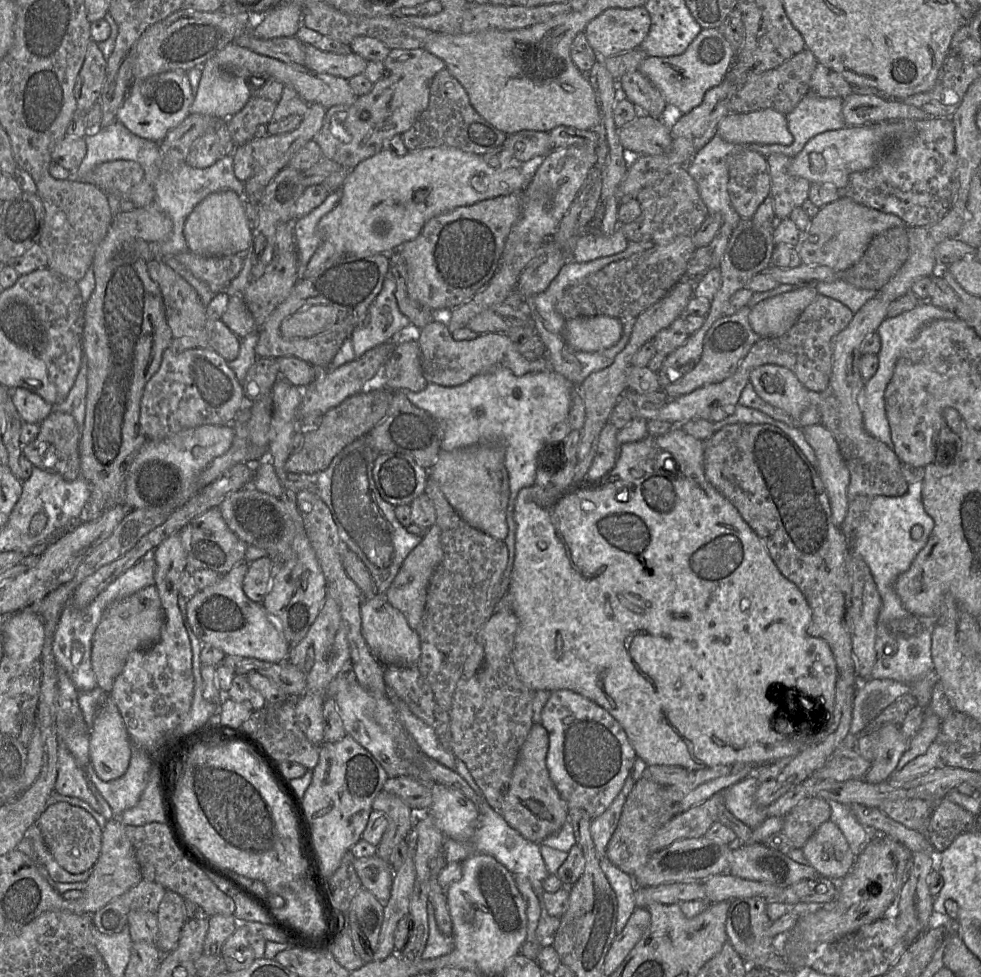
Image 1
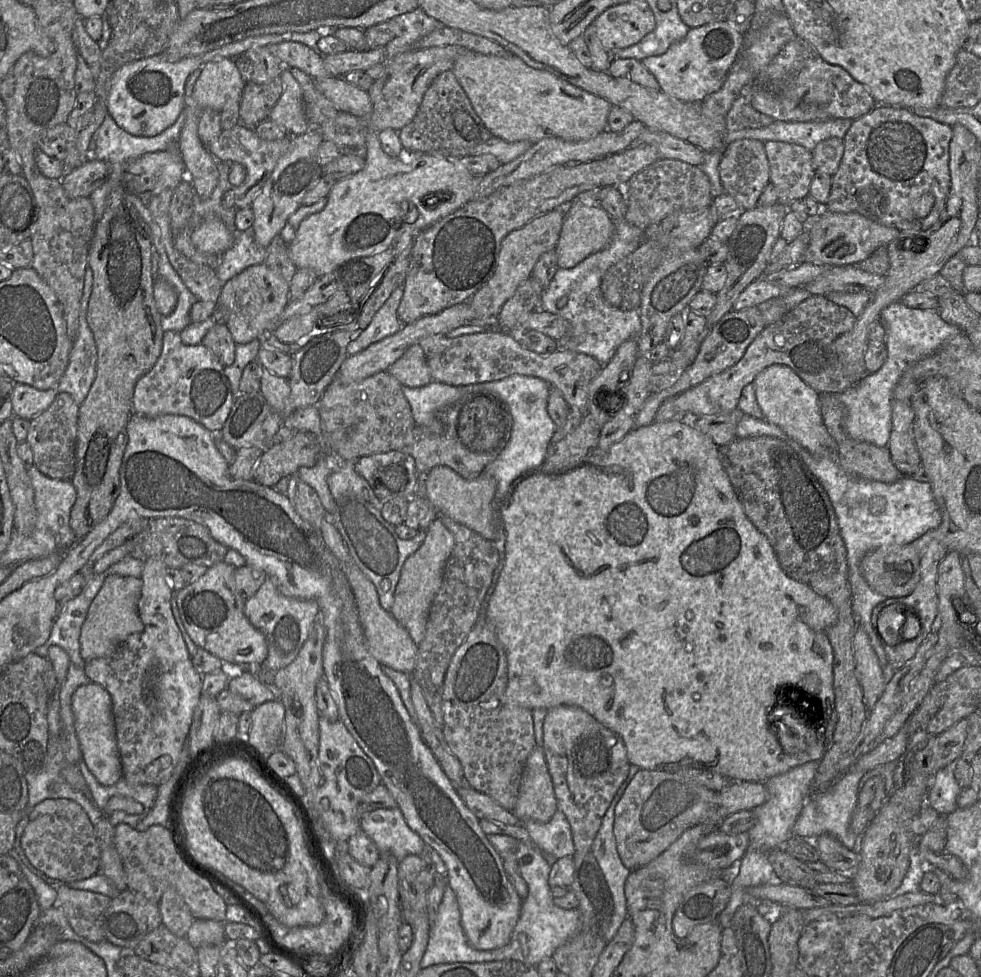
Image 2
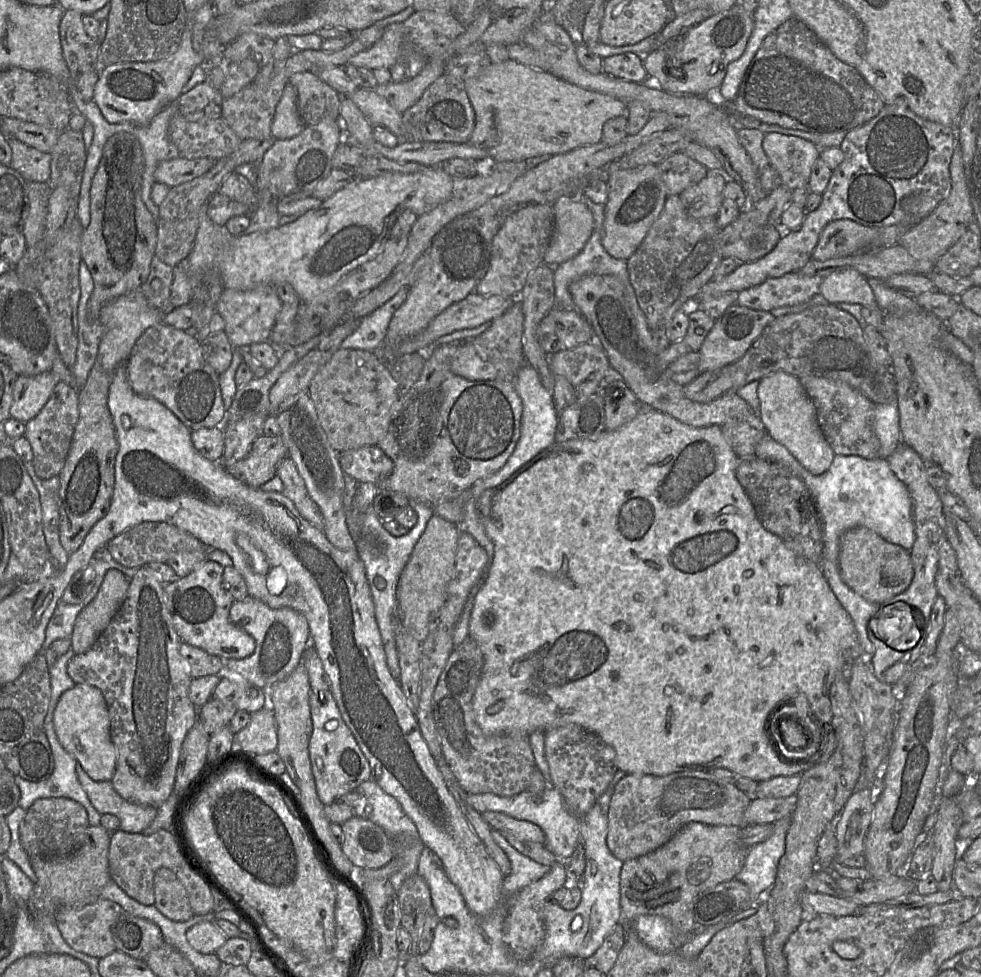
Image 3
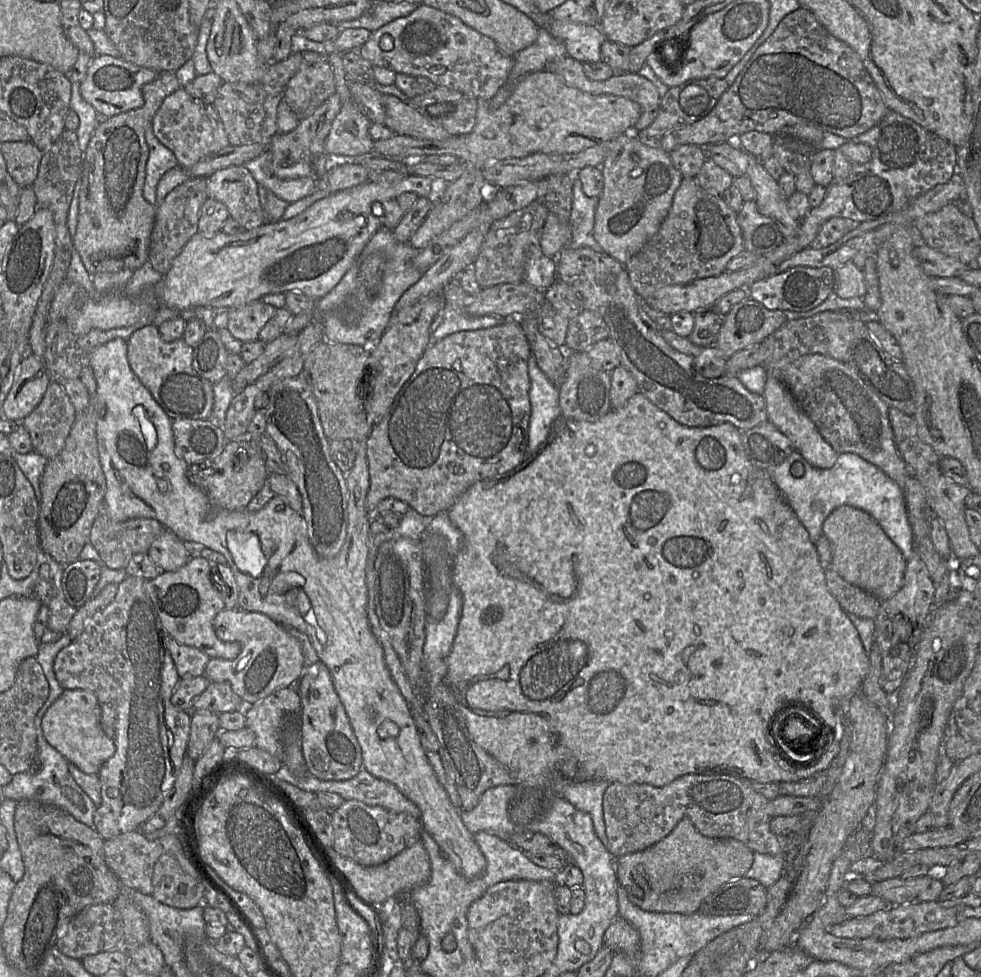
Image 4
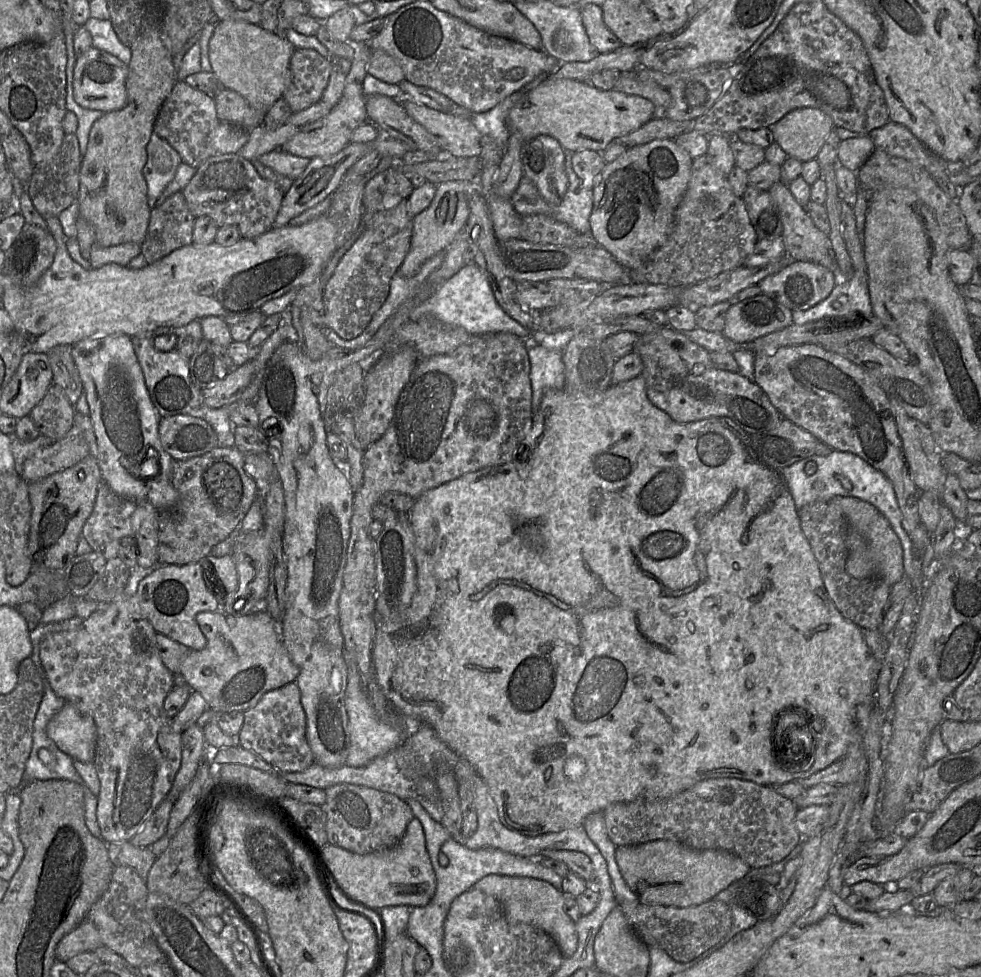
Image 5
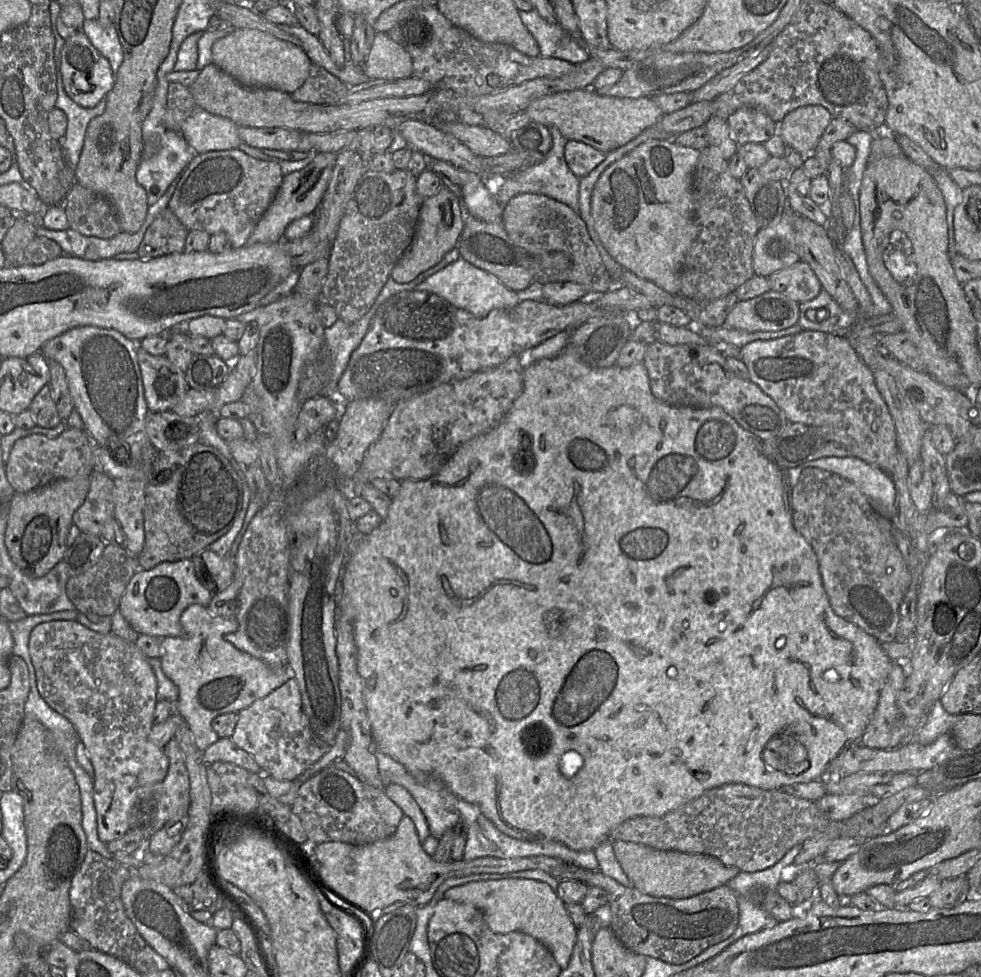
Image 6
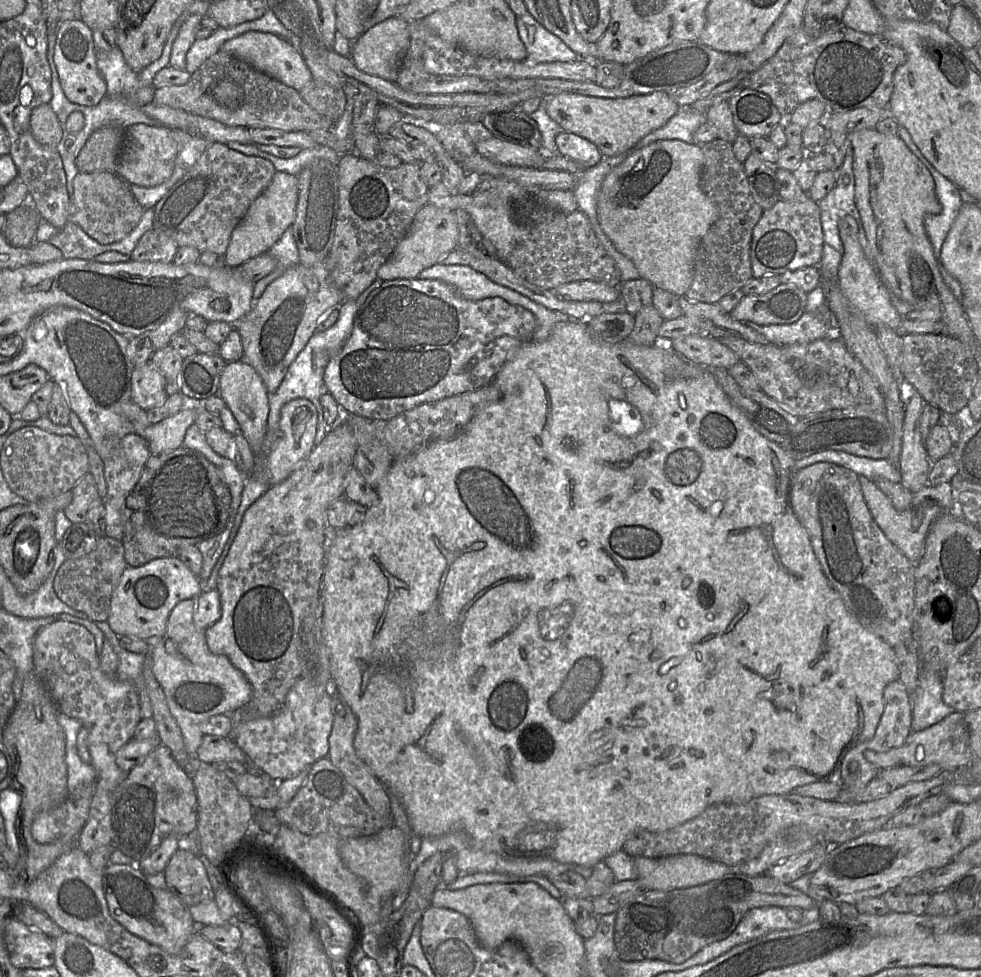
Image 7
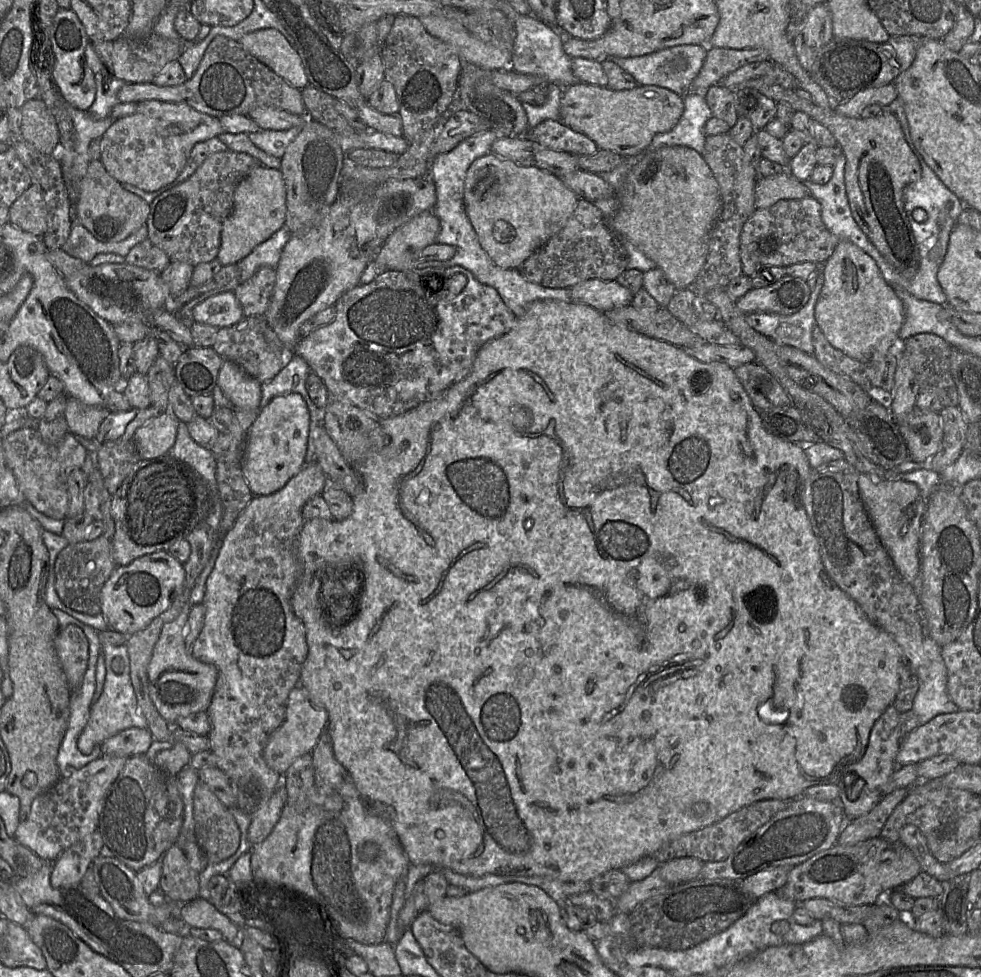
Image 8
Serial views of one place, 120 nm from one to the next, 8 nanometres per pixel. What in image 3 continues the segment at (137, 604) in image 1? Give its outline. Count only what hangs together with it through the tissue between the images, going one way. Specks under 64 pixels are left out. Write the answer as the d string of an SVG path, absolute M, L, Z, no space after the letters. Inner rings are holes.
M116 569L109 570L96 597L79 613L71 636L75 654L88 651L120 610L130 580Z

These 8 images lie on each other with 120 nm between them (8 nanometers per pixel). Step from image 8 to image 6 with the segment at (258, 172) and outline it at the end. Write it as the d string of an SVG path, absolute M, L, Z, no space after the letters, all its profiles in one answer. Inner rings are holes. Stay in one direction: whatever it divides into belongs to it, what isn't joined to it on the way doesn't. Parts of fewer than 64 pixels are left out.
M320 152L312 154L309 165L300 171L283 176L282 183L268 209L265 211L252 234L246 241L247 246L258 243L277 243L283 239L284 231L289 223L304 215L314 214L326 192L337 153Z

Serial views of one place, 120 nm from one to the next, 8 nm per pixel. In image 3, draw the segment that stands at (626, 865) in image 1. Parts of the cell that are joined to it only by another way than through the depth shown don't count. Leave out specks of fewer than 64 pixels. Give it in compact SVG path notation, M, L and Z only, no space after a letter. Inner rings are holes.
M686 770L666 776L630 774L615 786L608 808L607 846L624 861L646 855L667 843L682 827L692 822L713 826L746 826L744 813L752 798L733 784L713 776L706 770Z

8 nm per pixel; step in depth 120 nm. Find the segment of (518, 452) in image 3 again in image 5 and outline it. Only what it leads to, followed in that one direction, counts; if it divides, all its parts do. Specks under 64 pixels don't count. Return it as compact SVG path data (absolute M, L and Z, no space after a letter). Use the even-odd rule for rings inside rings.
M539 343L528 345L533 414L539 408L546 390L565 388L562 354L563 351L549 349Z

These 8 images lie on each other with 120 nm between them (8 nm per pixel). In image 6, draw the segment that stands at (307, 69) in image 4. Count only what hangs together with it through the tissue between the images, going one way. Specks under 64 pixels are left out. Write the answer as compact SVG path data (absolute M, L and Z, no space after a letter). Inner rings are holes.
M311 63L307 79L290 96L297 102L337 105L346 96L348 88L326 69Z

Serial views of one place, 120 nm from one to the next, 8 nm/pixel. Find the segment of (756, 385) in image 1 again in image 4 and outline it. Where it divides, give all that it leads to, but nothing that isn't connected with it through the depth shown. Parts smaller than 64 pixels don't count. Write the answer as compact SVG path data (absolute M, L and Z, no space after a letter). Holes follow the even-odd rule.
M767 377L762 395L766 403L768 421L792 442L795 451L798 451L813 467L820 469L833 467L839 454L822 437L813 421L802 411L792 394L777 377Z

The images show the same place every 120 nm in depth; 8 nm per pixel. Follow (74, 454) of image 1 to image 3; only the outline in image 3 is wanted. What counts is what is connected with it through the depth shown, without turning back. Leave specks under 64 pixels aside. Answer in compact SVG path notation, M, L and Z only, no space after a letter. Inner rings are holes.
M59 382L41 411L25 424L25 437L32 452L34 470L41 479L59 476L67 459L79 418L78 390Z

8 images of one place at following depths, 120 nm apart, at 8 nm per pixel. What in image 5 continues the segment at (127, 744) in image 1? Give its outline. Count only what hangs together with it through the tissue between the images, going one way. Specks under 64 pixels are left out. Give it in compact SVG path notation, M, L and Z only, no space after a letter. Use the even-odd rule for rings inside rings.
M66 703L47 724L47 735L73 760L93 762L97 743L94 720L73 704Z

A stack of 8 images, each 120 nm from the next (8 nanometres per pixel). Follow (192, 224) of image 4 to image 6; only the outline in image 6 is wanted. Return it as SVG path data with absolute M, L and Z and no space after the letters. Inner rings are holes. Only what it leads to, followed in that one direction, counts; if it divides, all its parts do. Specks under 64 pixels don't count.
M168 207L159 213L146 230L137 250L141 260L184 251L189 230Z

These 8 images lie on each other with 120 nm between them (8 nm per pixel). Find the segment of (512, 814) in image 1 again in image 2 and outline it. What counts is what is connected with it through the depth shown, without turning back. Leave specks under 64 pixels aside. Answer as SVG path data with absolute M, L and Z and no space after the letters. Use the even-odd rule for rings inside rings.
M535 746L522 773L517 802L511 811L521 822L546 823L558 809L543 746Z

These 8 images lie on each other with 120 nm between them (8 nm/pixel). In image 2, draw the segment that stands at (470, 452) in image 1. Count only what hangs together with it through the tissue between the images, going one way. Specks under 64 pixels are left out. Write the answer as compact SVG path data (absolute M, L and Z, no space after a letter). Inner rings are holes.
M444 465L435 466L424 476L426 497L439 515L446 515L491 541L498 535L493 522L496 487L496 480L484 472L474 479L464 479Z

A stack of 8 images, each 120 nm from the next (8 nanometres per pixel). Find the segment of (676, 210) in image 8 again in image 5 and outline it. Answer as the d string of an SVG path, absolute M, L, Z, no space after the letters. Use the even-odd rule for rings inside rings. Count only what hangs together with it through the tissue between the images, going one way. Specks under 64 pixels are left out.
M655 139L648 143L636 145L629 148L616 159L606 162L598 178L597 183L592 188L593 208L589 217L591 235L602 245L626 270L639 267L657 248L664 244L669 237L674 220L675 213L686 192L688 182L691 177L692 158L686 150L680 147L673 139Z

